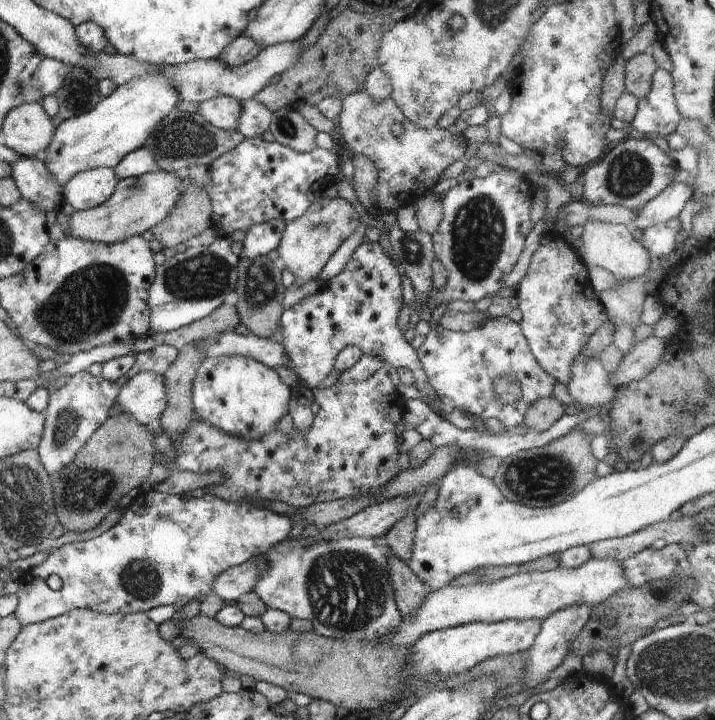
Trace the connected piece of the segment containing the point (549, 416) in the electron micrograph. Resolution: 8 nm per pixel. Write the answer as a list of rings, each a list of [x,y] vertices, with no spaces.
[[[552,396],[537,400],[524,415],[523,422],[527,431],[544,432],[554,425],[562,415],[564,415],[564,406]]]

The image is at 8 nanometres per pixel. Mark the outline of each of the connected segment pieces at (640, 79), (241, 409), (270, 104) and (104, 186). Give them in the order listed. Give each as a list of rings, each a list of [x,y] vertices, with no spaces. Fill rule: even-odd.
[[[652,46],[644,52],[629,58],[625,68],[625,90],[642,100],[651,89],[652,75],[657,66],[653,57]]]
[[[246,356],[206,357],[200,364],[192,385],[194,419],[208,422],[220,428],[228,436],[240,436],[240,438],[253,441],[276,428],[278,420],[288,412],[290,396],[292,396],[290,388],[282,382],[278,373],[253,358]]]
[[[344,10],[336,18],[328,21],[320,38],[300,54],[300,58],[296,60],[293,68],[284,70],[277,83],[268,83],[262,87],[262,90],[254,96],[254,99],[266,106],[270,112],[274,112],[284,107],[293,107],[298,110],[302,105],[317,106],[324,98],[343,99],[349,94],[362,92],[365,90],[366,77],[378,66],[378,52],[382,37],[383,33],[375,28],[375,23],[371,18],[360,16],[360,14],[356,16],[355,12],[354,14],[348,14],[348,10]]]
[[[93,168],[78,172],[62,189],[63,200],[75,211],[85,211],[104,204],[118,186],[114,169]]]

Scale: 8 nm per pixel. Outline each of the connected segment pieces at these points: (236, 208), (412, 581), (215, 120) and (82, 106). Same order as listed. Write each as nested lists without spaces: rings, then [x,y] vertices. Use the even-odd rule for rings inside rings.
[[[261,137],[243,140],[219,156],[210,166],[212,187],[208,186],[208,196],[212,207],[212,225],[216,235],[231,236],[237,230],[248,232],[254,224],[264,224],[270,220],[282,219],[287,223],[300,218],[310,208],[310,204],[322,195],[323,189],[337,184],[344,178],[337,150],[316,147],[312,152],[301,153],[279,142],[267,142]]]
[[[397,556],[388,557],[390,580],[394,588],[394,600],[403,618],[414,616],[424,598],[432,592],[428,584],[424,584],[410,568],[407,563]]]
[[[220,95],[199,104],[200,116],[222,130],[234,130],[238,124],[242,103],[228,95]]]
[[[77,66],[70,67],[66,82],[56,92],[60,118],[67,119],[90,112],[100,102],[99,80]]]

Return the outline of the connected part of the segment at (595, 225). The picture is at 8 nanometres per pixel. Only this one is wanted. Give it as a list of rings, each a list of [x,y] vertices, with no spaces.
[[[588,220],[580,236],[579,256],[589,268],[604,268],[620,279],[640,278],[653,266],[649,252],[632,236],[632,229],[627,225]]]

